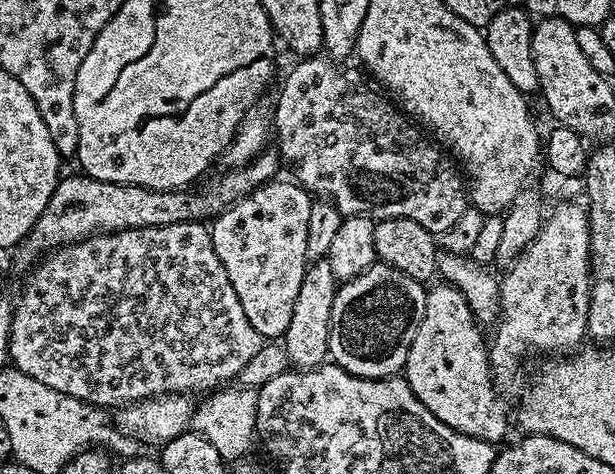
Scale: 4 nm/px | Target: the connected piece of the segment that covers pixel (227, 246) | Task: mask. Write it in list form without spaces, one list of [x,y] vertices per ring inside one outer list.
[[[281,181],[266,182],[259,189],[252,190],[246,198],[221,211],[211,222],[215,254],[219,256],[223,268],[227,268],[227,280],[231,280],[235,296],[239,296],[239,304],[243,304],[243,316],[251,320],[251,328],[255,328],[255,332],[259,332],[265,340],[284,339],[287,324],[291,324],[291,312],[295,309],[295,296],[299,296],[299,284],[303,284],[309,262],[307,219],[311,217],[314,199],[296,181]]]

